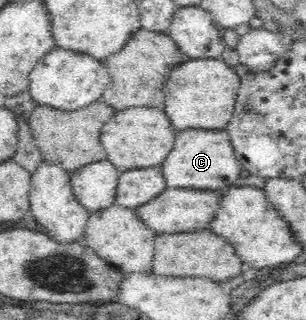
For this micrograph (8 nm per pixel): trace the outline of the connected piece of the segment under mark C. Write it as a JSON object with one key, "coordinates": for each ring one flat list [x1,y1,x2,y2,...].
{"coordinates":[[196,128,183,130,177,134,175,150,169,153,169,156,163,160,161,171,165,175,167,186,175,188,196,188,196,189,222,189,231,187,233,182,244,174,242,164,235,156,235,151,226,129,204,129]]}

